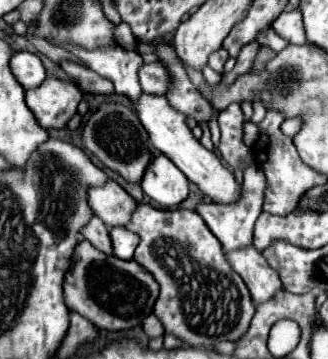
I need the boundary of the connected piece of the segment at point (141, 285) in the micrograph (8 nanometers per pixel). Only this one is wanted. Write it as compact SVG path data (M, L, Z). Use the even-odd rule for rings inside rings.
M81 240L79 246L75 248L73 254L73 266L65 276L65 302L71 310L79 312L81 316L85 316L87 320L91 320L97 328L101 330L129 330L135 326L141 326L143 320L153 314L153 304L159 296L159 284L155 282L155 278L151 278L151 274L139 266L133 260L119 260L113 256L107 256L103 252L99 252L93 244L89 244L87 240Z

